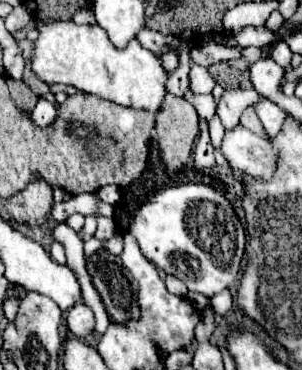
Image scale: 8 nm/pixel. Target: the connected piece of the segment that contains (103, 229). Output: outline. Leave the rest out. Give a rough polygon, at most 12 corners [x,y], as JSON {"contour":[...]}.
{"contour":[[95,216],[97,230],[95,237],[109,240],[116,234],[113,218]]}

